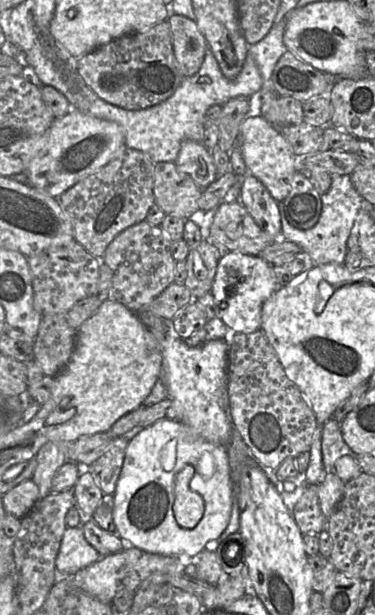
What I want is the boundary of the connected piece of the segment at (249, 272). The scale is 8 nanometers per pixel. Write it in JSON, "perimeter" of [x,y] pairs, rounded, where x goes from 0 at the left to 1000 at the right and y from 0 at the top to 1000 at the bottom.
{"perimeter":[[[613,408],[581,424],[563,476],[571,481],[581,515],[616,541],[672,541],[699,532],[699,499],[741,468],[725,433],[693,416]]]}

